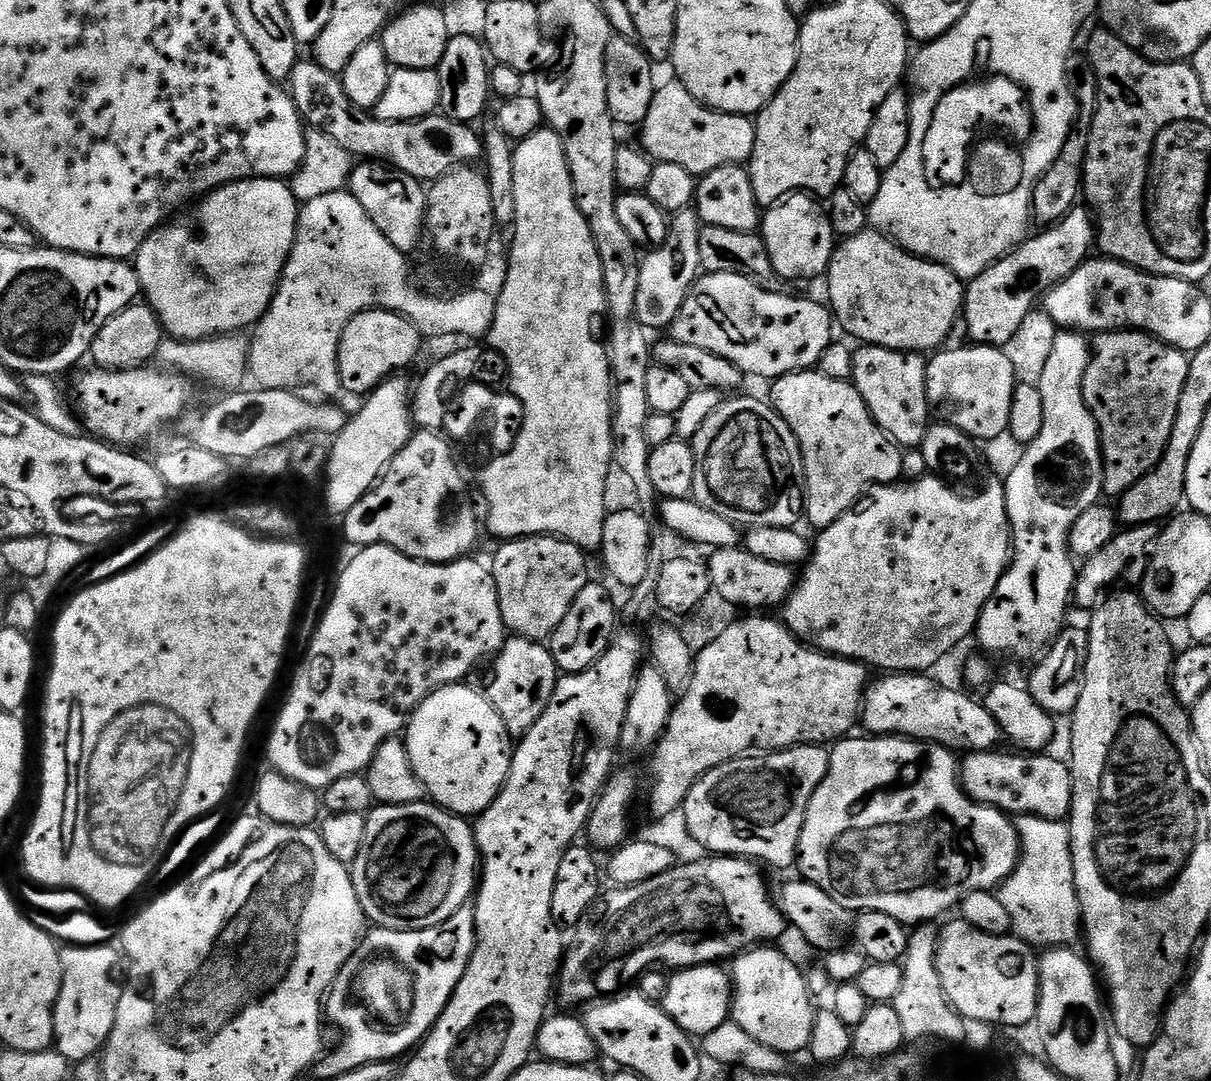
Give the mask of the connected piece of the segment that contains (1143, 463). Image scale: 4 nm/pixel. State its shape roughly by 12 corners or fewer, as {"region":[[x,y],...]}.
{"region":[[1102,332],[1084,375],[1103,491],[1162,458],[1189,357]]}

